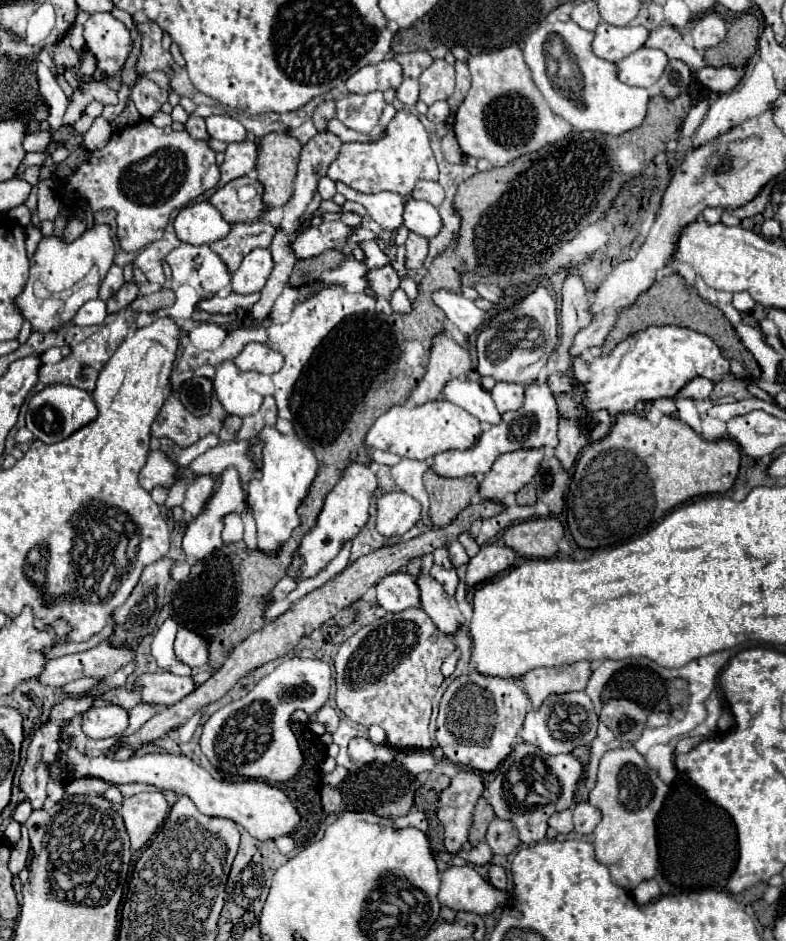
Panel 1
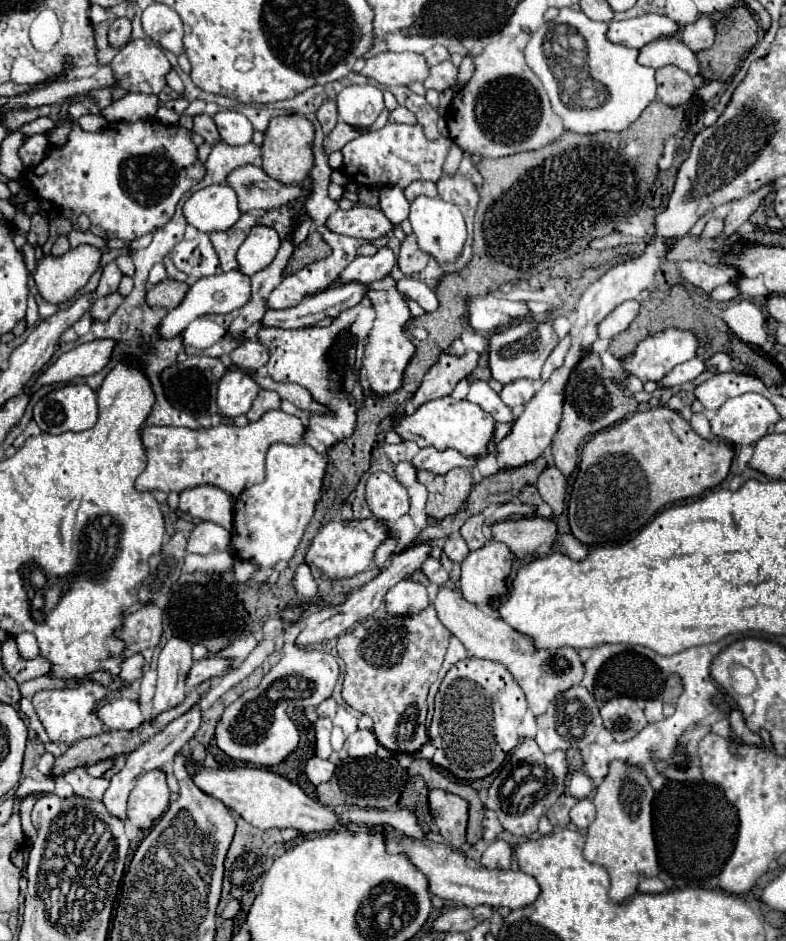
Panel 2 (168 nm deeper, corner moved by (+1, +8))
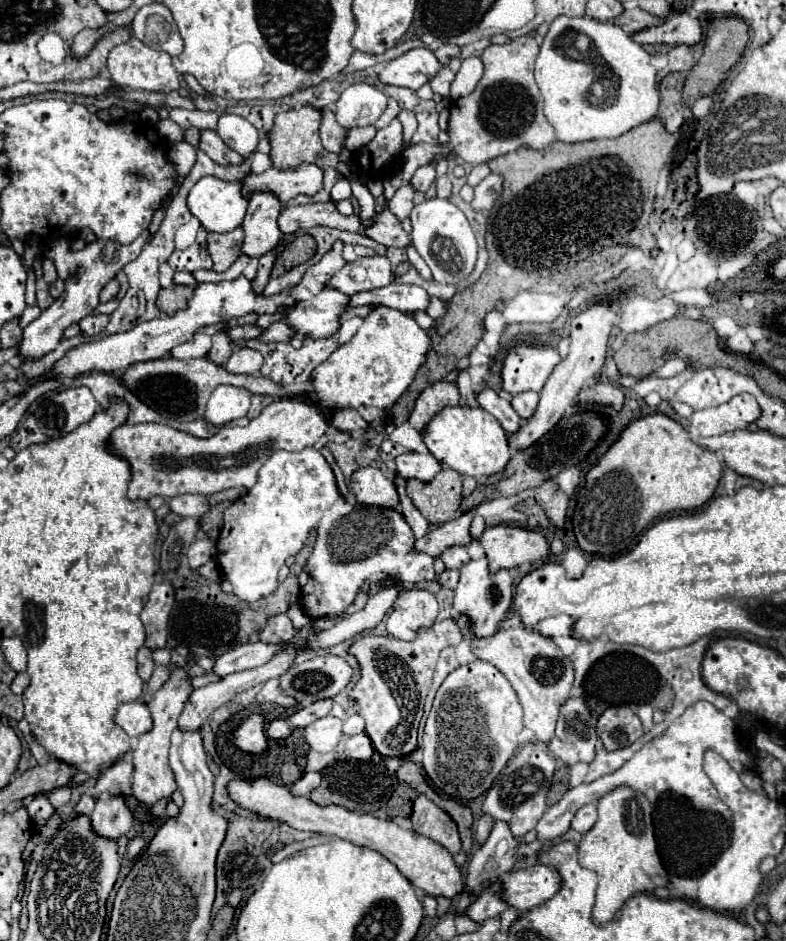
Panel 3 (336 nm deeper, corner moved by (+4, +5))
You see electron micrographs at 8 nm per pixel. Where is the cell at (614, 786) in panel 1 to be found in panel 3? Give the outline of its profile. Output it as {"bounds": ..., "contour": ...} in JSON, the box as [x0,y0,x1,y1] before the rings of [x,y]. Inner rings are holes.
{"bounds":[578,786,668,924],"contour":[[[620,786],[620,788],[604,794],[598,800],[598,822],[580,840],[578,862],[580,862],[580,866],[594,870],[598,876],[596,904],[592,908],[592,922],[596,922],[596,924],[610,922],[618,914],[618,910],[624,906],[624,902],[628,898],[632,898],[634,894],[640,894],[640,892],[652,894],[656,888],[668,886],[668,876],[666,876],[666,870],[658,856],[658,846],[656,846],[654,826],[652,826],[652,806],[648,800],[638,800],[638,798],[642,798],[642,794],[628,786]]]}

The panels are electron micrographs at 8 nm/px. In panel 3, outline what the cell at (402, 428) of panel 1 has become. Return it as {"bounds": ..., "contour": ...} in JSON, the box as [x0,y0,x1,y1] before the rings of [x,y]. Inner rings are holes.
{"bounds":[422,406,512,478],"contour":[[[462,406],[444,408],[424,428],[422,438],[428,450],[432,452],[432,456],[442,466],[452,468],[462,476],[478,478],[478,476],[490,476],[496,472],[504,472],[512,456],[504,428],[492,414],[488,414],[482,408],[462,408]]]}

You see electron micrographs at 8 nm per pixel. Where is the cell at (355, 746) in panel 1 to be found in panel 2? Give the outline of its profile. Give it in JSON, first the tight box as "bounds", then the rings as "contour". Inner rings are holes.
{"bounds":[347,729,379,757],"contour":[[[357,729],[353,735],[349,735],[347,747],[349,747],[351,757],[369,757],[369,755],[375,755],[379,743],[377,743],[373,731]]]}

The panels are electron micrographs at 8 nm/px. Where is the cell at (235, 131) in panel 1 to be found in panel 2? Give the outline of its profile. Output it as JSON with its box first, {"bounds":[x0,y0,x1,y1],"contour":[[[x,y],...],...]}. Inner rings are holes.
{"bounds":[213,111,253,145],"contour":[[[219,111],[213,115],[213,121],[219,129],[219,135],[223,141],[227,141],[229,145],[245,145],[251,141],[253,135],[253,125],[251,121],[237,111]]]}

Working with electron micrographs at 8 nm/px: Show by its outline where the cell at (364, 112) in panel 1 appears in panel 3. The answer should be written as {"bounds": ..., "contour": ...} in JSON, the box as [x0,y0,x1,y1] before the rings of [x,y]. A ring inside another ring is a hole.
{"bounds":[336,84,388,128],"contour":[[[352,84],[336,102],[336,120],[342,128],[372,126],[386,110],[388,96],[370,84]]]}

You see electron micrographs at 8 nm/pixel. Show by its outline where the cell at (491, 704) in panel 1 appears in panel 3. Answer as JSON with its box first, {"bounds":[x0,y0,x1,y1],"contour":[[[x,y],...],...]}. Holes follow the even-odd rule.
{"bounds":[422,660,522,800],"contour":[[[474,660],[448,674],[436,692],[422,734],[422,766],[434,786],[450,798],[474,800],[492,786],[514,756],[522,728],[522,706],[510,682],[496,666]]]}

